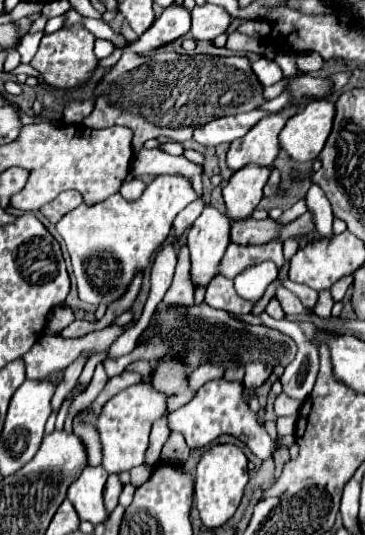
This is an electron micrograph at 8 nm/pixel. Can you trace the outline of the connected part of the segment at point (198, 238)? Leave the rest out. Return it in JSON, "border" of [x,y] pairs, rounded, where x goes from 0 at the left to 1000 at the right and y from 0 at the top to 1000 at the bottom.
{"border":[[[575,381],[515,434],[526,535],[570,535],[597,516],[597,493],[630,456],[630,411]]]}

